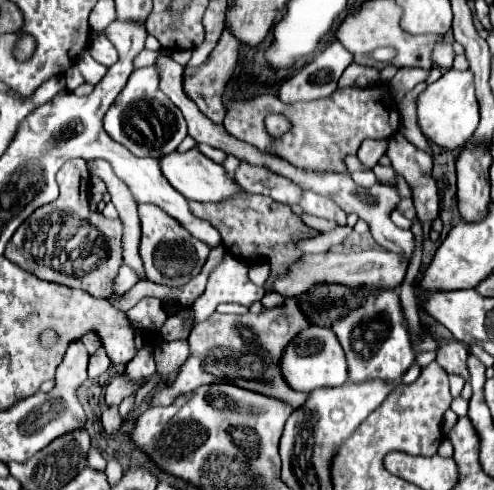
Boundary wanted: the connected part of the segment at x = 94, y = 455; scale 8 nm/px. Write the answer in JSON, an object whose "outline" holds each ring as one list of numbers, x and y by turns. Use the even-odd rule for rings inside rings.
{"outline":[[91,447,91,451,89,451,89,465,91,465,91,469,97,469,99,473,103,473,107,467,107,461,101,457,101,453,95,447]]}

